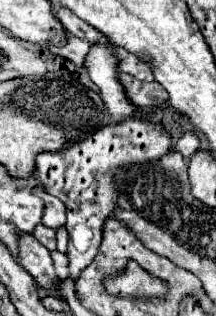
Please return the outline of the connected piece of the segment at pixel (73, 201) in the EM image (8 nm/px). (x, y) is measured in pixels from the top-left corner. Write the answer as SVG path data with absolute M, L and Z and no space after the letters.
M125 120L119 124L109 124L75 146L61 152L43 152L37 156L37 174L43 188L59 198L67 208L67 258L69 258L69 278L77 280L87 268L101 244L101 228L105 218L115 210L117 204L117 182L115 172L125 166L145 164L159 160L171 148L169 134L147 122L147 120Z

